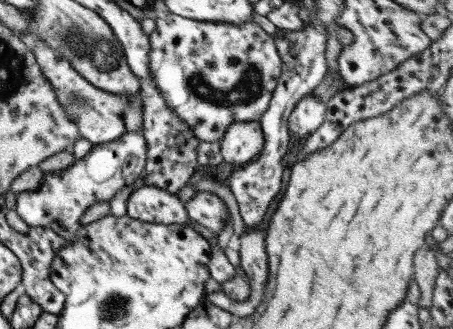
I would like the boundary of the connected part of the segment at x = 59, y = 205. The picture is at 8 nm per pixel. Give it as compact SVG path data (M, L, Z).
M139 132L123 134L117 140L93 145L91 151L67 169L58 172L44 172L42 181L35 190L16 195L16 214L29 227L46 227L54 230L66 243L81 227L78 219L94 201L109 201L119 190L138 180L147 161L147 144Z

